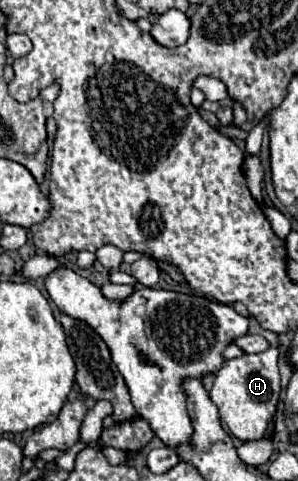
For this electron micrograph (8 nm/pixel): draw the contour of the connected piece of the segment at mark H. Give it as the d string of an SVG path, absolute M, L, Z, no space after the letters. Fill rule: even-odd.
M271 346L261 354L243 354L241 358L227 360L225 366L217 372L213 388L209 392L211 400L219 408L219 418L231 432L231 436L241 442L261 440L271 436L271 422L277 414L281 384L277 370L279 346Z

